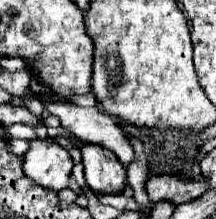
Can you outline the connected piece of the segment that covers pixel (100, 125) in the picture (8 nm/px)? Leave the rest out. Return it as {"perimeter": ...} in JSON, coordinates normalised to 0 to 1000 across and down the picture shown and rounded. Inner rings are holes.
{"perimeter":[[[222,470],[222,507],[259,525],[287,571],[315,580],[389,653],[435,653],[509,680],[574,763],[611,744],[620,689],[509,525],[481,525],[454,498],[389,498],[306,470]]]}

